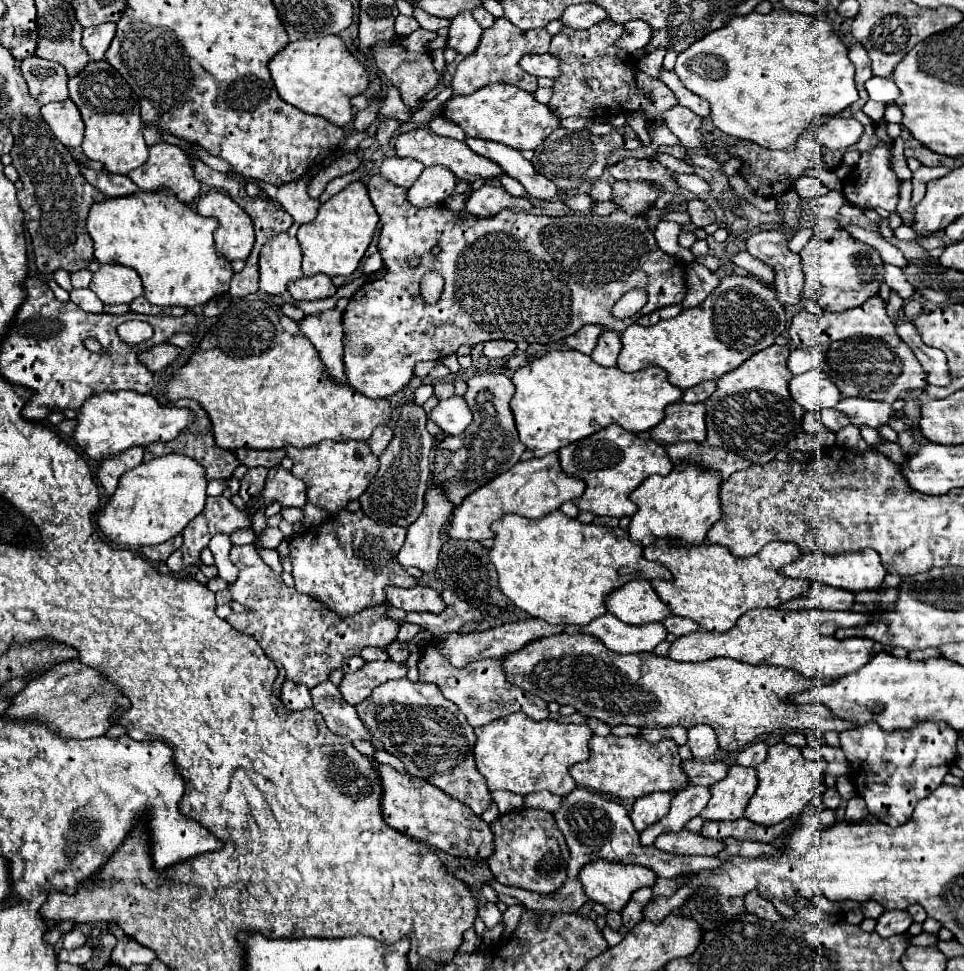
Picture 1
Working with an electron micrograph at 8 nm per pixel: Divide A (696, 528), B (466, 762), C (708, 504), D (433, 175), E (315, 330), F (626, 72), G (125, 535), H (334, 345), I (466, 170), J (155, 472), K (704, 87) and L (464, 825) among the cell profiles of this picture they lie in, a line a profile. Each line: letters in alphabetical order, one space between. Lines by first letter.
A C
B
D
E H
F
G J
I
K
L

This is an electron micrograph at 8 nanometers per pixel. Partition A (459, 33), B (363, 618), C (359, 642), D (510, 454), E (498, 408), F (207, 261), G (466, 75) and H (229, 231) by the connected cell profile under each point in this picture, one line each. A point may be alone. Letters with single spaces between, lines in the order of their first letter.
A
B C
D E
F
G
H

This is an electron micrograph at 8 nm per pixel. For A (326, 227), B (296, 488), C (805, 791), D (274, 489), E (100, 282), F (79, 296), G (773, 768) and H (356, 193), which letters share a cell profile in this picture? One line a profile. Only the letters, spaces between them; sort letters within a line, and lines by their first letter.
A H
B D
C G
E
F

